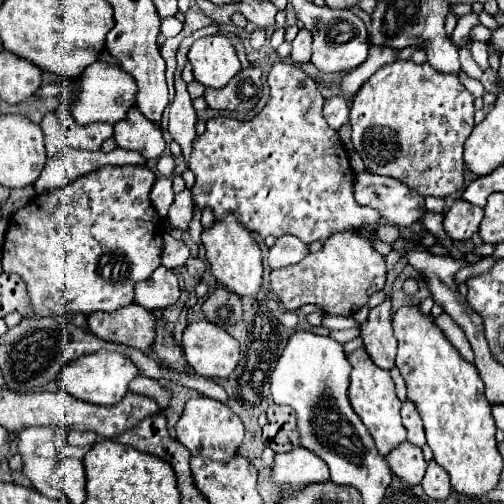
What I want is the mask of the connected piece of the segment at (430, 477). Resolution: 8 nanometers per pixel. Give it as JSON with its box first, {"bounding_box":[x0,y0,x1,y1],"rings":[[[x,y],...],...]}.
{"bounding_box":[422,462,452,500],"rings":[[[430,462],[428,470],[426,470],[426,476],[422,480],[422,488],[424,488],[424,492],[430,498],[434,498],[434,500],[446,500],[448,494],[452,492],[448,472],[442,466],[438,466],[436,462]]]}

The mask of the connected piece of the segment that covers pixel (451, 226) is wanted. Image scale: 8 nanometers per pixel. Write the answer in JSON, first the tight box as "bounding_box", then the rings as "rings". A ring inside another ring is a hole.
{"bounding_box":[444,200,482,240],"rings":[[[456,200],[444,216],[444,232],[452,240],[470,240],[472,234],[478,232],[482,218],[482,208],[464,200]]]}

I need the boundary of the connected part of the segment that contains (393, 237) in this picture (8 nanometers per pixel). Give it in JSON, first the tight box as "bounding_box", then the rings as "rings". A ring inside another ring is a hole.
{"bounding_box":[374,224,400,244],"rings":[[[378,224],[378,226],[374,228],[374,236],[376,236],[376,240],[388,242],[388,244],[392,244],[392,242],[396,242],[396,240],[400,238],[398,230],[396,230],[392,224]]]}

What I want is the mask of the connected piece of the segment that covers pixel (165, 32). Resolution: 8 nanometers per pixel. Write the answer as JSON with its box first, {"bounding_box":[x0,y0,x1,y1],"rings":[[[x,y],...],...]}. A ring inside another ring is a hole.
{"bounding_box":[160,18,182,38],"rings":[[[164,18],[162,20],[162,28],[160,28],[160,32],[162,32],[162,36],[164,38],[172,38],[172,36],[176,36],[176,34],[180,34],[180,30],[182,30],[182,22],[178,20],[178,18]]]}

